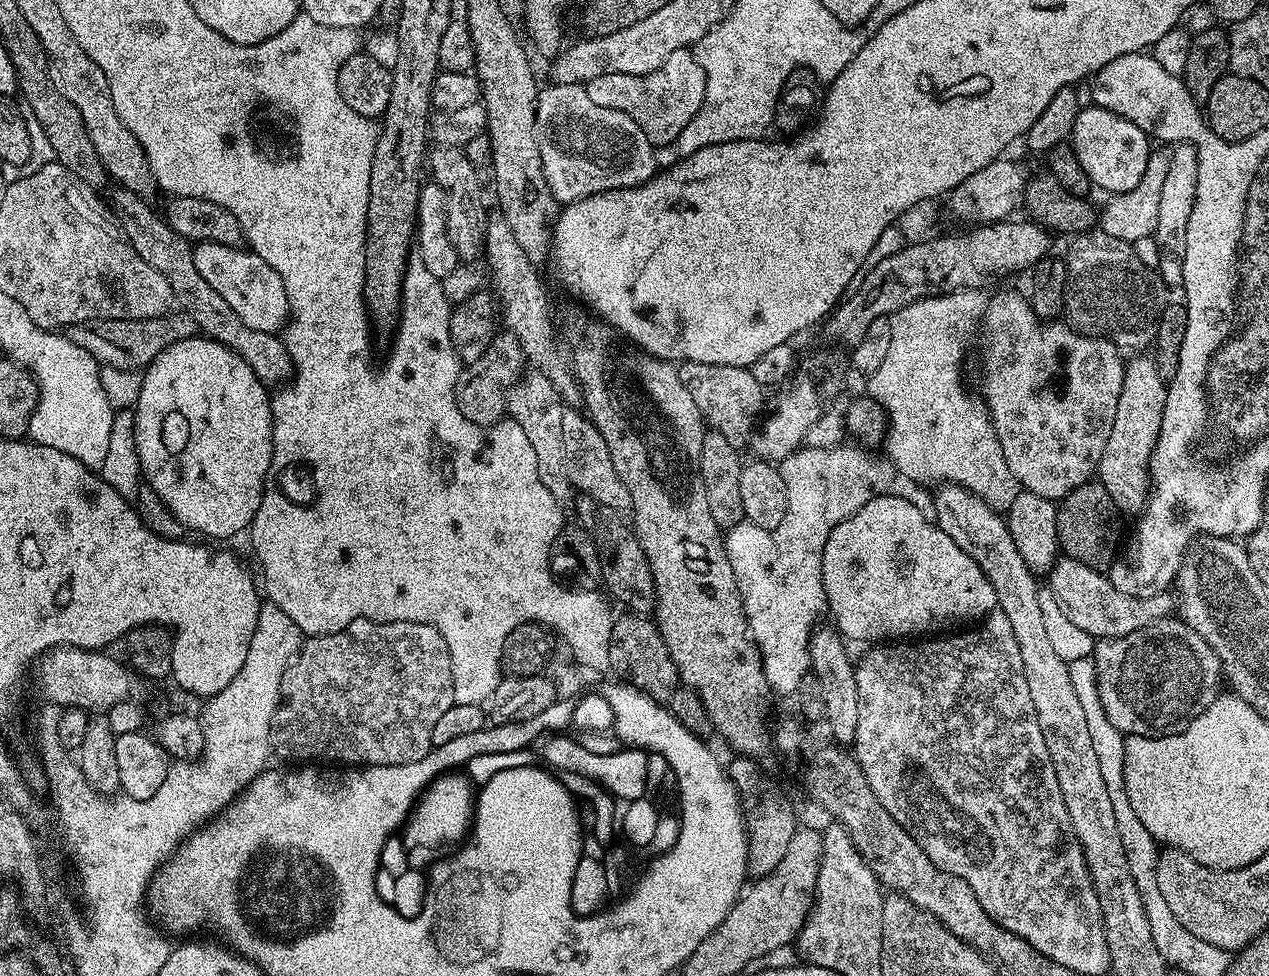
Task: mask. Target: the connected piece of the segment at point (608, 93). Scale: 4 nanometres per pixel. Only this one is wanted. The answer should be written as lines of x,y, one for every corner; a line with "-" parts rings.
683,48
674,50
658,70
654,70
645,76
635,76
634,74
602,74
602,78
594,78
586,86
590,99
598,106
606,106
610,110
620,110
623,114
628,114
642,128
642,133
646,134
649,142
655,146
672,144
682,134
682,130
698,114
698,110
704,104
704,91
706,90
706,74
702,66
698,66
695,51

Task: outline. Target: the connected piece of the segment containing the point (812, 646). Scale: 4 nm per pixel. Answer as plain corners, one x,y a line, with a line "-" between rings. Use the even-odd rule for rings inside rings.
813,627
812,637
808,639
808,662
811,675
818,678
822,699
826,701
826,718
823,723
832,731
837,745
854,745
854,734
858,726
858,682
856,664
848,657
849,645
835,627
-
848,647
848,648
847,648

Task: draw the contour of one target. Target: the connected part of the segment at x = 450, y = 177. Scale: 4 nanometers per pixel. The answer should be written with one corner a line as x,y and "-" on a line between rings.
433,147
430,152
430,168
431,164
431,179
442,186
442,194
446,198
446,230
450,234
450,242
461,262
479,261
484,256
486,226
490,215
490,209
484,205
481,173
468,161
460,148

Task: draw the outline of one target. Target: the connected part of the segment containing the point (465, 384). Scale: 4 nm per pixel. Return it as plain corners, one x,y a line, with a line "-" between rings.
511,334
497,335
486,354
482,354
482,358
467,365
460,373
460,381
456,383
456,401
460,404
460,413
481,426
492,424
501,416
503,418
510,389
520,379
525,368
526,357
516,337

